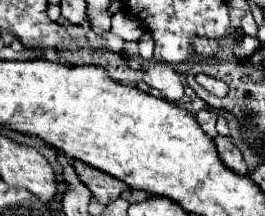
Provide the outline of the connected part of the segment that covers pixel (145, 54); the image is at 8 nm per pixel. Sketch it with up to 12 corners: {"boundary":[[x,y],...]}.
{"boundary":[[143,35],[139,45],[139,55],[145,61],[153,61],[153,47],[151,35]]}

